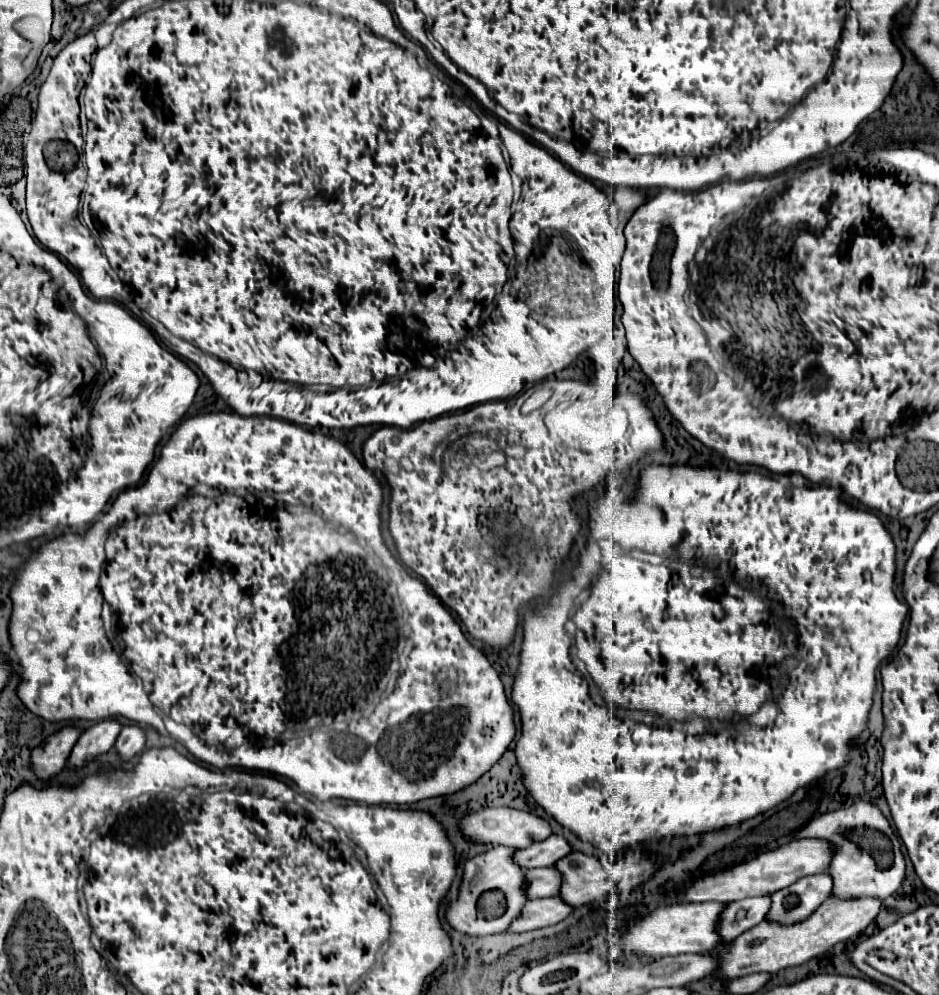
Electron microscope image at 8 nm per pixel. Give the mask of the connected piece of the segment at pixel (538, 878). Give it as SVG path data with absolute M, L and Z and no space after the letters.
M556 866L532 868L526 874L526 890L528 890L530 900L544 898L544 896L556 896L560 892L560 884L564 884L564 876L556 872Z

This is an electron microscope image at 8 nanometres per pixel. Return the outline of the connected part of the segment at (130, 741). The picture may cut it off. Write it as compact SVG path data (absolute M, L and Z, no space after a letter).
M138 724L124 726L116 740L116 750L120 752L122 758L132 758L134 754L142 752L144 746L146 746L146 730Z

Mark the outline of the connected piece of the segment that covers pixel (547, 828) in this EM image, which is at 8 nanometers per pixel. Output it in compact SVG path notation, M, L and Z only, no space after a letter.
M484 808L480 812L474 812L462 820L462 832L466 838L476 842L490 842L490 844L504 844L514 848L528 848L534 842L546 840L554 830L552 822L546 818L540 818L532 812L516 810L516 808Z

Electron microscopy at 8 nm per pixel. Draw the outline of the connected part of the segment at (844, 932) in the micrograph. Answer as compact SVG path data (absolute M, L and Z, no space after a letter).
M828 896L828 900L824 904L820 904L820 908L816 908L816 912L812 912L812 916L808 916L802 922L796 924L780 924L780 922L772 922L772 920L762 920L760 924L756 924L754 928L750 928L748 932L740 934L732 946L722 954L722 974L716 974L720 978L740 978L746 974L754 974L754 972L778 972L790 966L800 966L804 962L808 962L814 956L820 956L824 952L828 952L834 944L838 942L846 942L852 936L858 936L880 912L882 902L876 898L856 898L856 900L840 900L838 896Z

